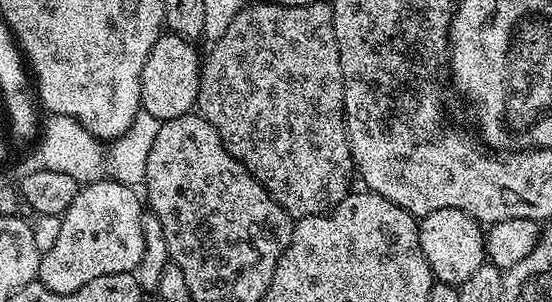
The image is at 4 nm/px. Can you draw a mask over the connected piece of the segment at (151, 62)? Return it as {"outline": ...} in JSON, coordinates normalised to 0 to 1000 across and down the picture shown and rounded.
{"outline":[[[299,106],[272,156],[264,222],[254,252],[254,341],[259,371],[279,381],[279,394],[306,401],[342,371],[353,351],[362,298],[364,179],[355,179],[357,152],[321,109]]]}

